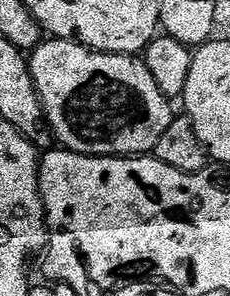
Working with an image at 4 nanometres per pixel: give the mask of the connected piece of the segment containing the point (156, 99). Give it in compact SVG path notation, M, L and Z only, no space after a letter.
M49 38L32 49L28 63L48 127L70 152L136 158L152 153L163 130L171 126L175 109L151 78L144 59L95 52L73 40Z

